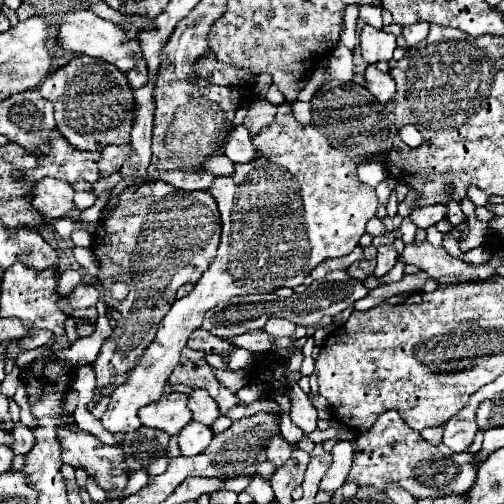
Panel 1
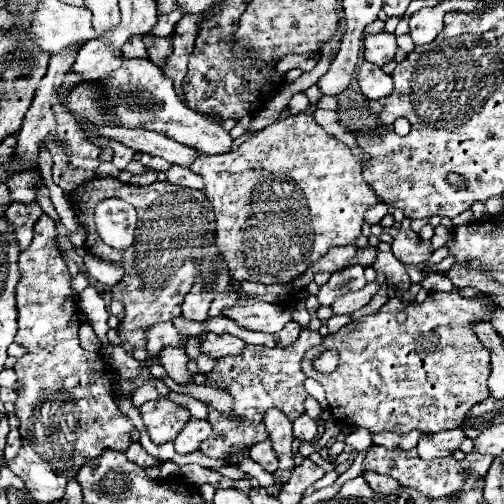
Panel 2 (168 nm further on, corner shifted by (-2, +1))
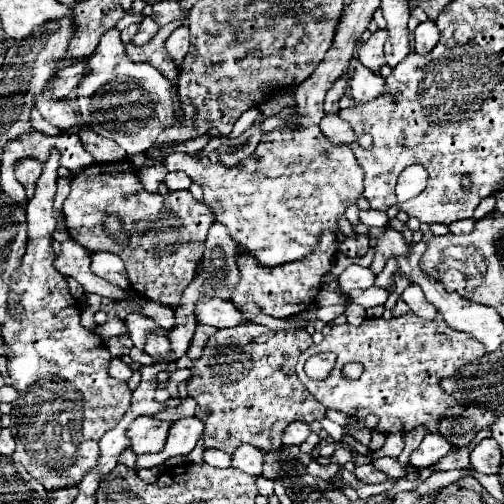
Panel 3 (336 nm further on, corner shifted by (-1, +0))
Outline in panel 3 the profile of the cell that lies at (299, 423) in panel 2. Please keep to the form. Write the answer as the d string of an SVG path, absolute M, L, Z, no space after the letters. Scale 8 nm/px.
M294 421L286 427L284 435L282 435L282 443L284 445L302 445L306 441L306 437L310 435L308 423L304 421Z

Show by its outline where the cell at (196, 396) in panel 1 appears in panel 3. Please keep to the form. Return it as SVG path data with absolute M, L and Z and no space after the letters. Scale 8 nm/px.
M148 331L144 351L150 353L156 361L158 361L158 359L168 359L168 357L172 355L172 353L170 353L170 343L168 343L166 335L160 335L160 333L156 333L156 331Z

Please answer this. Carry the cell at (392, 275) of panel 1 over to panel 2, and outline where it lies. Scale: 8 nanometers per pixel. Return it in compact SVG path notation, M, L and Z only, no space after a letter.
M369 282L365 288L357 290L357 292L349 292L345 296L339 296L331 306L333 314L351 314L351 312L359 310L361 306L365 306L377 292L379 292L379 284Z

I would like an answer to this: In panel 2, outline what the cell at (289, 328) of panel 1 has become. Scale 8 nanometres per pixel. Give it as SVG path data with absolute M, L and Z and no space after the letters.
M249 300L247 304L239 304L223 312L225 316L233 318L239 326L257 332L279 332L291 320L291 310L287 306L275 306L261 300Z

